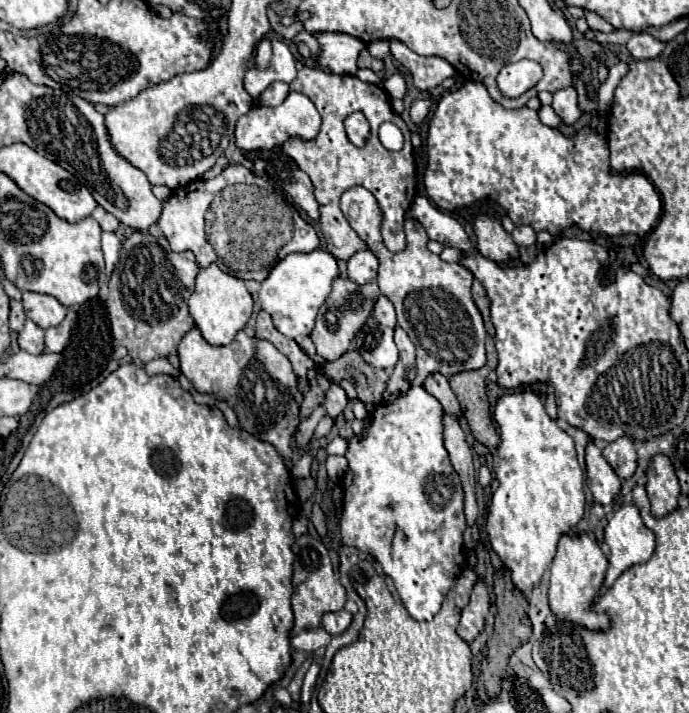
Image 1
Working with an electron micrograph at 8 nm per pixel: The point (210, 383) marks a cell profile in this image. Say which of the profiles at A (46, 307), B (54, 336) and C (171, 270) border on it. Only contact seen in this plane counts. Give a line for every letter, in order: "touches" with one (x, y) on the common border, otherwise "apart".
A: apart
B: apart
C: touches (181, 339)

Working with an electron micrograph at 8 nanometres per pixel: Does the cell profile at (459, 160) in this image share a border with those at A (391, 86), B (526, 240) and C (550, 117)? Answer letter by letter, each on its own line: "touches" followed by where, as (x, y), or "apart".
A: apart
B: touches (528, 225)
C: touches (543, 123)

